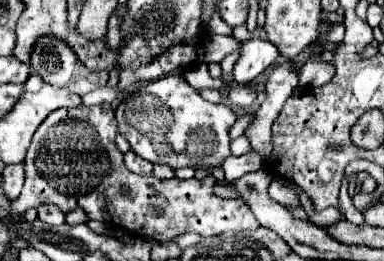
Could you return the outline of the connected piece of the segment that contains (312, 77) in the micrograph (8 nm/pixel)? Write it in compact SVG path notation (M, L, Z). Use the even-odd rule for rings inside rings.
M314 53L310 63L306 63L306 69L302 69L300 73L300 89L306 91L306 89L326 85L332 77L334 77L334 67L330 63L324 63L322 57Z

